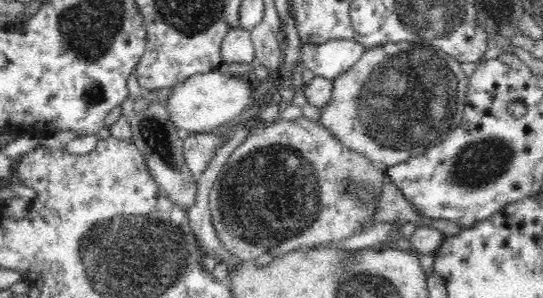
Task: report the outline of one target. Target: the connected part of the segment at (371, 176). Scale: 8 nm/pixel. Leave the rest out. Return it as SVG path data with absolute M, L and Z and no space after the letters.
M305 116L291 120L279 119L264 128L252 131L247 137L247 140L241 146L237 146L230 154L225 166L223 166L223 170L221 170L221 174L215 179L214 186L211 188L209 208L212 214L212 223L214 224L221 244L239 261L255 261L260 254L267 252L267 250L271 250L275 256L279 256L293 250L315 248L319 244L325 244L325 242L331 242L331 240L341 240L341 238L351 236L357 230L359 222L363 222L365 218L371 218L373 216L375 208L363 209L363 207L359 207L359 203L355 203L354 193L358 192L363 182L364 184L369 184L369 191L375 191L377 189L379 193L382 193L382 186L380 184L383 184L384 179L385 182L390 181L389 178L383 178L383 175L387 175L383 167L371 162L362 154L343 146L341 141L338 141L329 132L329 129L326 129L318 122L312 121Z

